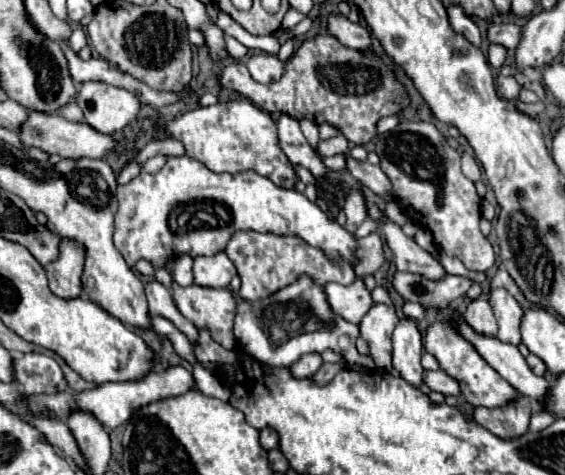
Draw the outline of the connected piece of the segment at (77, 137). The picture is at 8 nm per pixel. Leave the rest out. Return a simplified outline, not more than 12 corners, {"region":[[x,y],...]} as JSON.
{"region":[[30,112],[26,146],[62,158],[106,158],[112,136],[60,114]]}

